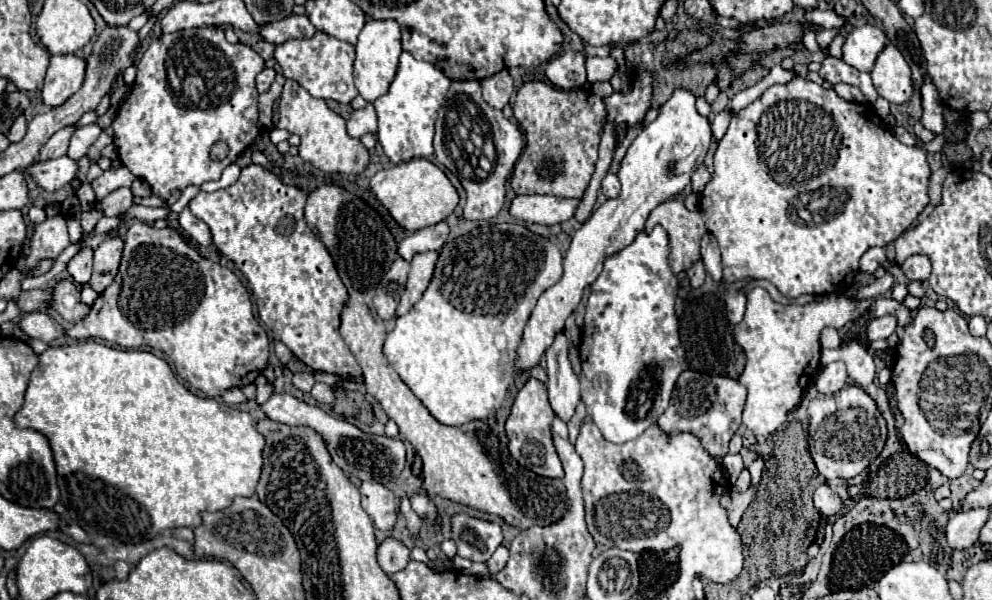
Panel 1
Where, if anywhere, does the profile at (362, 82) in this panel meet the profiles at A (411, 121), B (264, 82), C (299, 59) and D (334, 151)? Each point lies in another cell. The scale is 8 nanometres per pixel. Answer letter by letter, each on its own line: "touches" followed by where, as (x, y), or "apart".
A: touches (392, 80)
B: apart
C: touches (353, 70)
D: apart

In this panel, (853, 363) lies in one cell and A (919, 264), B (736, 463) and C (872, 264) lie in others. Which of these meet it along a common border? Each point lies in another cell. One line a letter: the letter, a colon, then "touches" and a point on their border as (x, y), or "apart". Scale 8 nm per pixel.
A: apart
B: apart
C: apart

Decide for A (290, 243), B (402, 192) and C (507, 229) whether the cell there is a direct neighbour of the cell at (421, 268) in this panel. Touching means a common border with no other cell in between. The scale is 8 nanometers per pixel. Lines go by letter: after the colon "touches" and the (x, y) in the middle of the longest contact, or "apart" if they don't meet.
A: apart
B: apart
C: touches (425, 289)

